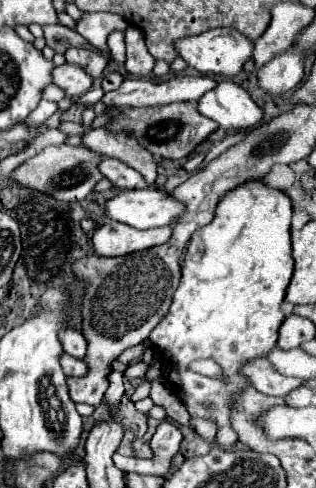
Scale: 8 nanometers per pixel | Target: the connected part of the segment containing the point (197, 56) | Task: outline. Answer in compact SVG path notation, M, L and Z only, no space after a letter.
M212 29L206 31L202 35L194 35L194 37L182 37L178 41L174 41L174 49L178 51L178 55L188 63L188 67L200 71L200 73L214 73L214 75L224 75L224 77L232 77L236 75L244 61L248 57L252 57L252 49L254 43L250 39L246 39L242 33L238 33L236 29Z

